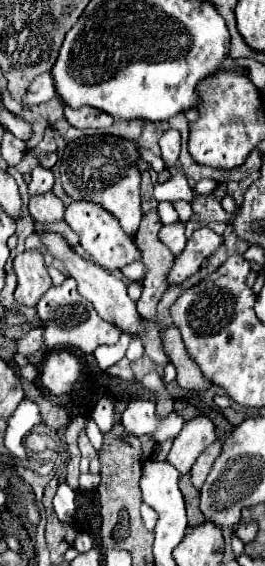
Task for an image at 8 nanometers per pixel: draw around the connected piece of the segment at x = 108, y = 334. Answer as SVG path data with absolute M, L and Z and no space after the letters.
M67 277L65 281L63 281L63 285L59 285L59 287L51 287L43 297L41 297L41 301L37 303L37 315L43 319L43 327L45 327L45 333L47 333L47 337L45 337L45 341L47 341L47 347L49 349L61 349L61 347L75 347L75 349L79 349L79 351L83 351L83 353L93 353L99 345L111 345L111 343L115 343L117 339L119 339L119 335L121 335L121 331L113 325L113 323L109 323L109 321L105 321L105 319L101 319L97 313L95 313L95 309L93 309L93 305L89 305L89 303L81 303L81 305L77 305L77 287L75 287L75 281L71 279L71 277Z

